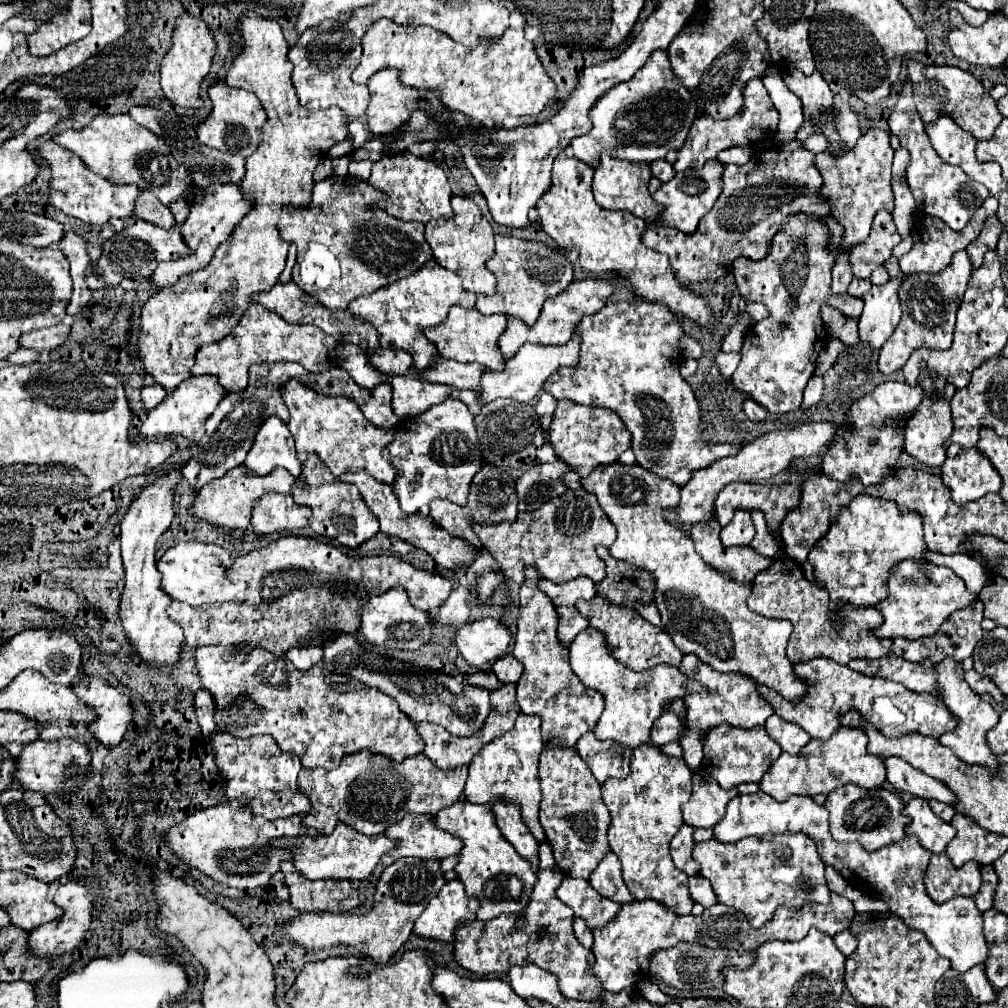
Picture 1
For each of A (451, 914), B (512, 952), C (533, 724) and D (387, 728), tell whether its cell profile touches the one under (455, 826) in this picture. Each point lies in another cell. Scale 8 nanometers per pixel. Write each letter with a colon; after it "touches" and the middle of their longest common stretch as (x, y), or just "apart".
A: touches (468, 895)
B: touches (513, 912)
C: touches (477, 803)
D: apart

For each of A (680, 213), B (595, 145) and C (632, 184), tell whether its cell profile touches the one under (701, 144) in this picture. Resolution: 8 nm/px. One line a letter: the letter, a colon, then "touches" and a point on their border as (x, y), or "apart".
A: touches (695, 168)
B: touches (688, 133)
C: apart

